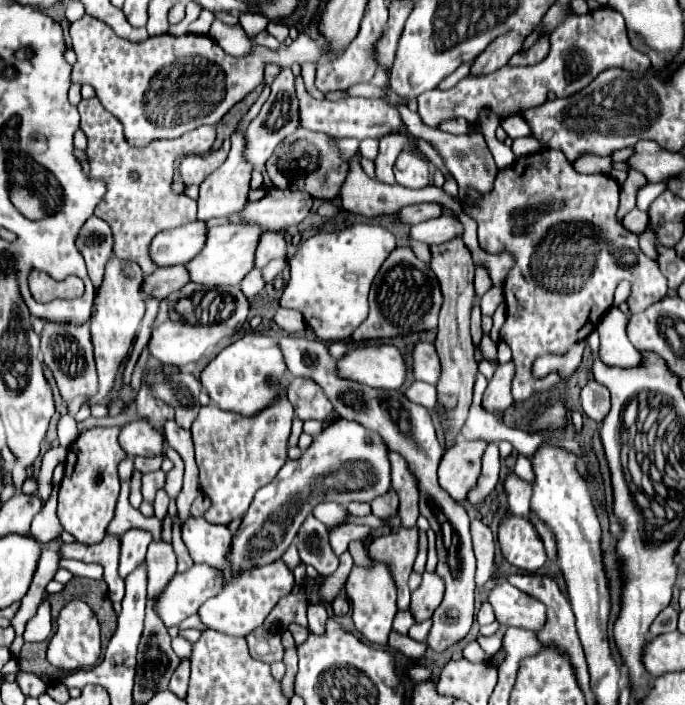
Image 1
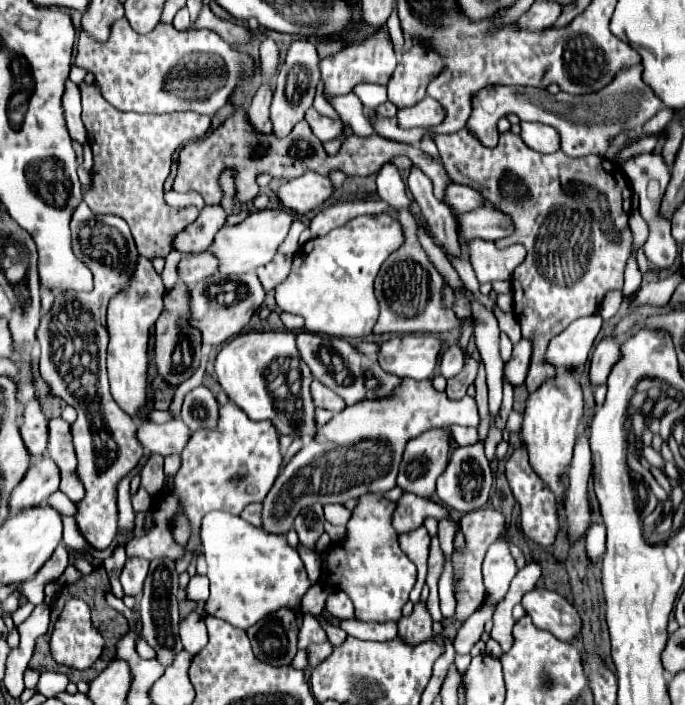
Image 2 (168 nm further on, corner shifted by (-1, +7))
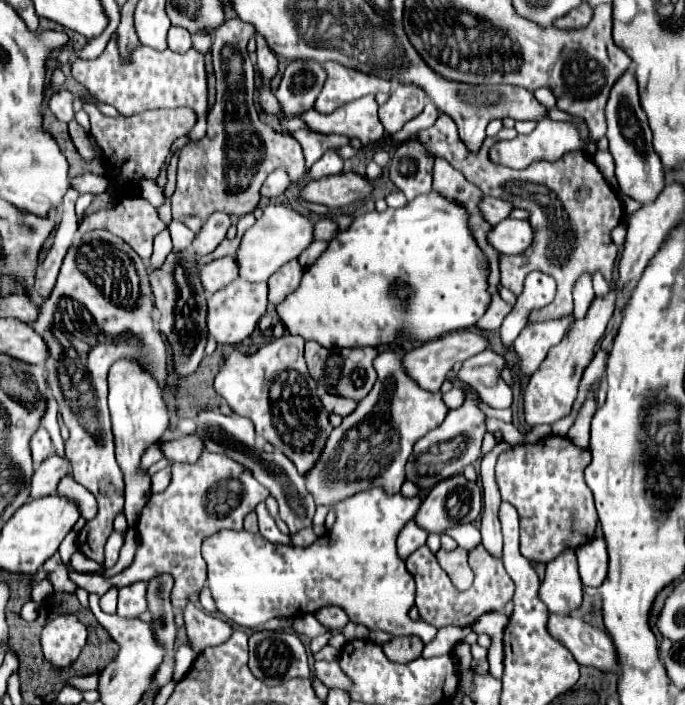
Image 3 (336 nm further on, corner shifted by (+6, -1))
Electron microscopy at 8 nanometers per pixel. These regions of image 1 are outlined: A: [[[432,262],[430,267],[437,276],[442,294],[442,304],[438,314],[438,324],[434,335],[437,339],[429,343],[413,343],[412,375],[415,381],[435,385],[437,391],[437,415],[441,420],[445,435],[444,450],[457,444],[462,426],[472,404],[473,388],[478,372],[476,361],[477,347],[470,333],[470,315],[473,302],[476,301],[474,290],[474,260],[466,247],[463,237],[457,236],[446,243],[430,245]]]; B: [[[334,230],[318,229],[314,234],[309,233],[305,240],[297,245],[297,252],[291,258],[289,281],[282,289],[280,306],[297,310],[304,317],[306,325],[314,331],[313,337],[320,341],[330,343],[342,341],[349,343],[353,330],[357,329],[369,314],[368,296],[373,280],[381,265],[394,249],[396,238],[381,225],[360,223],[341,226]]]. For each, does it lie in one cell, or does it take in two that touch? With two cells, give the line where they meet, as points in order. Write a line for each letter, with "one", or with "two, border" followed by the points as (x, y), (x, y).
A: two, border (432, 339), (433, 348), (439, 361), (439, 372), (435, 385)
B: one

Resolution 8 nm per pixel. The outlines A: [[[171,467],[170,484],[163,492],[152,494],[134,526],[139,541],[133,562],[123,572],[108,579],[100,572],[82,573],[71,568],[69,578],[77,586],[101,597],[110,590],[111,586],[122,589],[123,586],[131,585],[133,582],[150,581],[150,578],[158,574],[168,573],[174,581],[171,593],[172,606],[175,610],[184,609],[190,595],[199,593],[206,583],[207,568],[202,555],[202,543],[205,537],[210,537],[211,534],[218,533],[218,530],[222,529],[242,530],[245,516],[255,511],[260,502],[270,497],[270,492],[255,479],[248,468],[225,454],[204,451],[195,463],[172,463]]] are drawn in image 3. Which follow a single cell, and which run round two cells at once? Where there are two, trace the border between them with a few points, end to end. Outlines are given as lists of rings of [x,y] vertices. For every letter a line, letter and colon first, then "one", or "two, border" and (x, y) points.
A: one

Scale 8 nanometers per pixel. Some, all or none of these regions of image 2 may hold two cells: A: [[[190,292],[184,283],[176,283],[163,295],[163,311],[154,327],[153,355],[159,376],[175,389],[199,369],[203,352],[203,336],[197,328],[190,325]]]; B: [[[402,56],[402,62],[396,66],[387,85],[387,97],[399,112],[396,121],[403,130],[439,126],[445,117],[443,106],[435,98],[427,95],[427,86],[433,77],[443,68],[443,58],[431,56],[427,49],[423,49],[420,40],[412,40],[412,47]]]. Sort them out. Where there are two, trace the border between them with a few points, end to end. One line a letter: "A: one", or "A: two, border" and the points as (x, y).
A: one
B: two, border (426, 94), (408, 108), (399, 110)

